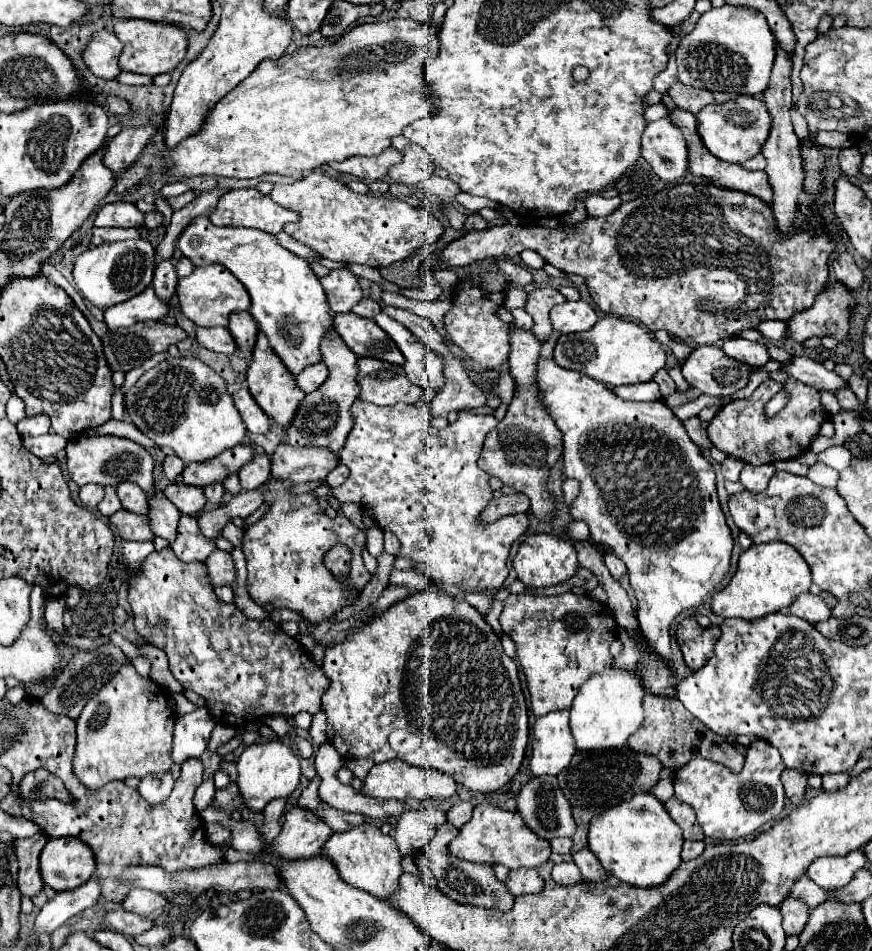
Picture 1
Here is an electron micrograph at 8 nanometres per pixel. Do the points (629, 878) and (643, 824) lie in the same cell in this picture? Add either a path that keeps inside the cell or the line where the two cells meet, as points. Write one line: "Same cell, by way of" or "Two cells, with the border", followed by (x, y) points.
Same cell, by way of (645, 852)

